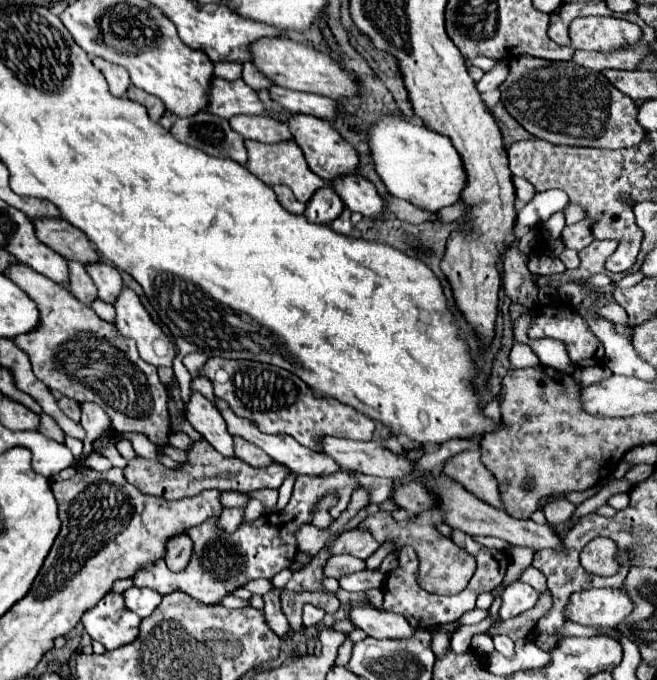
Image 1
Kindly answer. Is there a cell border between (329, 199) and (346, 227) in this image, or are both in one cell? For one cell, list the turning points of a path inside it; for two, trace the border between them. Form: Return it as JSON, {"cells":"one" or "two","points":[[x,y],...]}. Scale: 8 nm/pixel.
{"cells":"two","points":[[329,225],[330,223],[332,223],[332,221],[338,219],[338,217],[340,217],[340,215],[343,212],[345,212],[346,209]]}

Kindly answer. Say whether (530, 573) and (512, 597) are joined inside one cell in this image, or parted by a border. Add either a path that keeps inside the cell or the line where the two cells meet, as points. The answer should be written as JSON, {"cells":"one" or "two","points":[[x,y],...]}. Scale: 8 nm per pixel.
{"cells":"two","points":[[519,580],[522,583],[527,583],[528,585],[530,585],[530,587],[533,587],[540,595]]}

